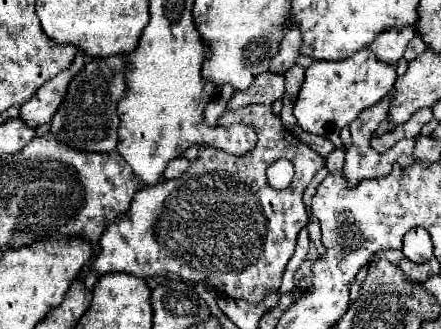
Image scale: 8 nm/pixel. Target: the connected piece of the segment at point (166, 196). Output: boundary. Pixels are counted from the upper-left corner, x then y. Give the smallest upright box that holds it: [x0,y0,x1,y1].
[93,104,325,302]

